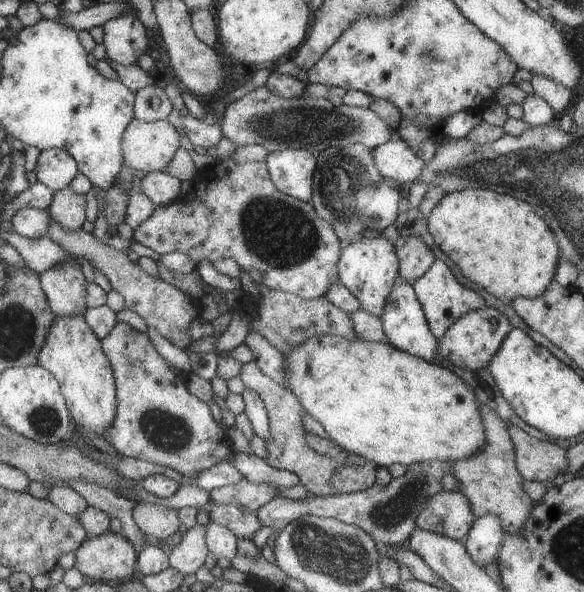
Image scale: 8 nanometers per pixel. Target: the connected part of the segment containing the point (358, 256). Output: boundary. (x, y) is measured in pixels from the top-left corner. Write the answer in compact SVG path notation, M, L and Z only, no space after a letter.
M365 237L353 241L340 250L337 261L338 280L359 301L360 308L370 315L379 317L386 305L387 295L400 278L398 258L394 249L385 237Z

